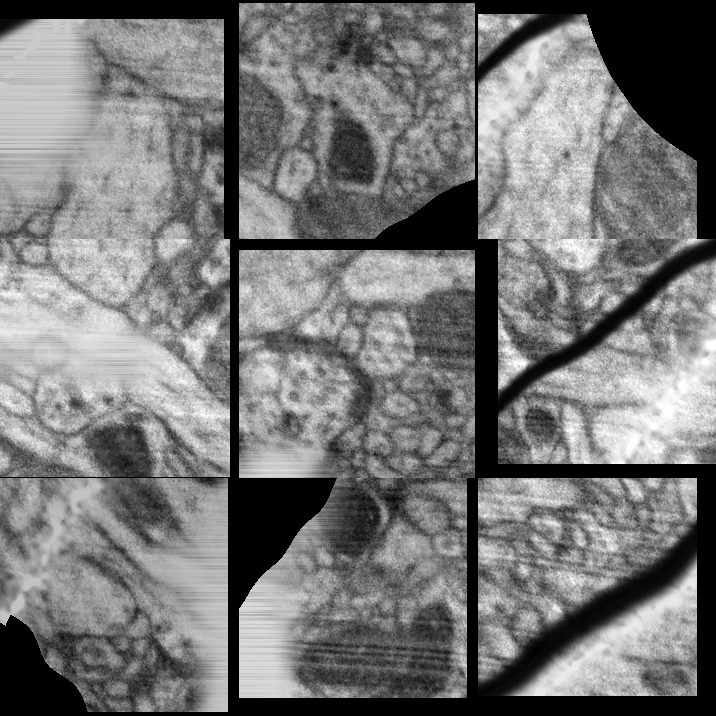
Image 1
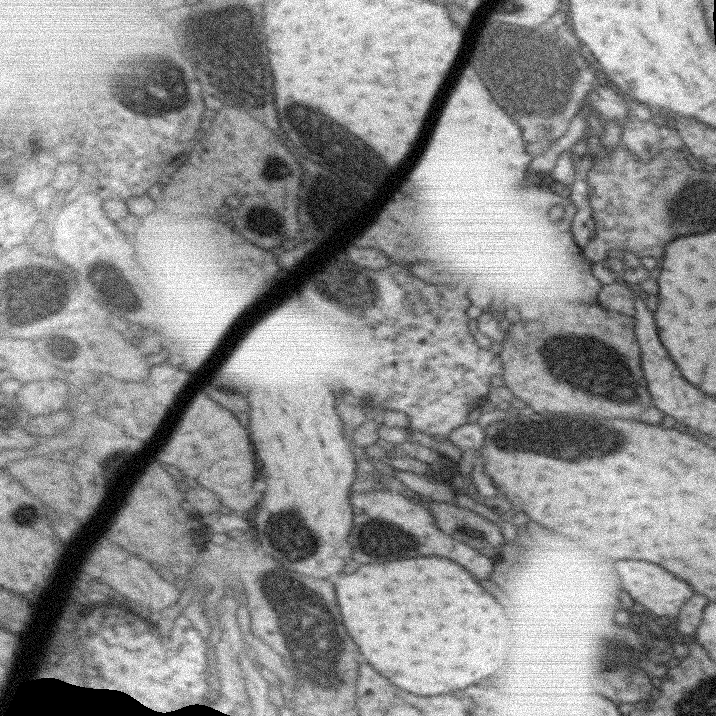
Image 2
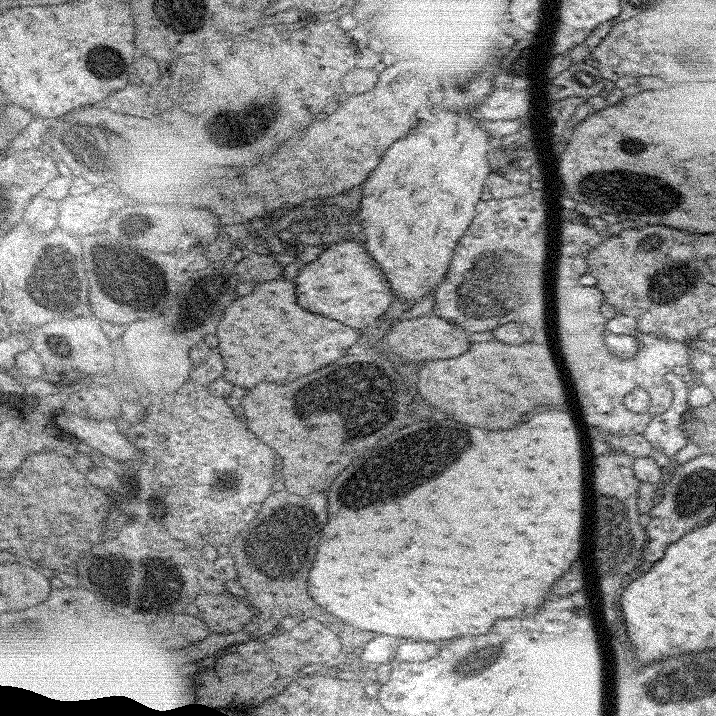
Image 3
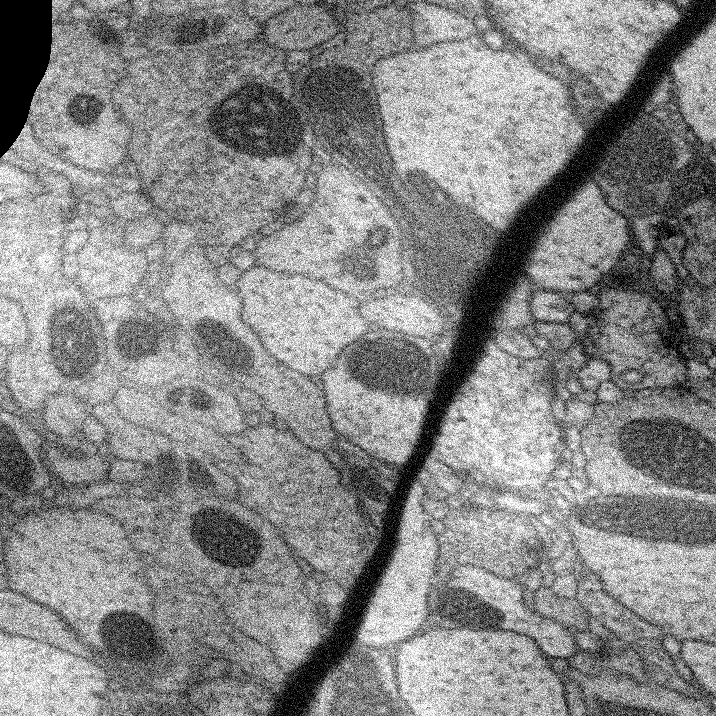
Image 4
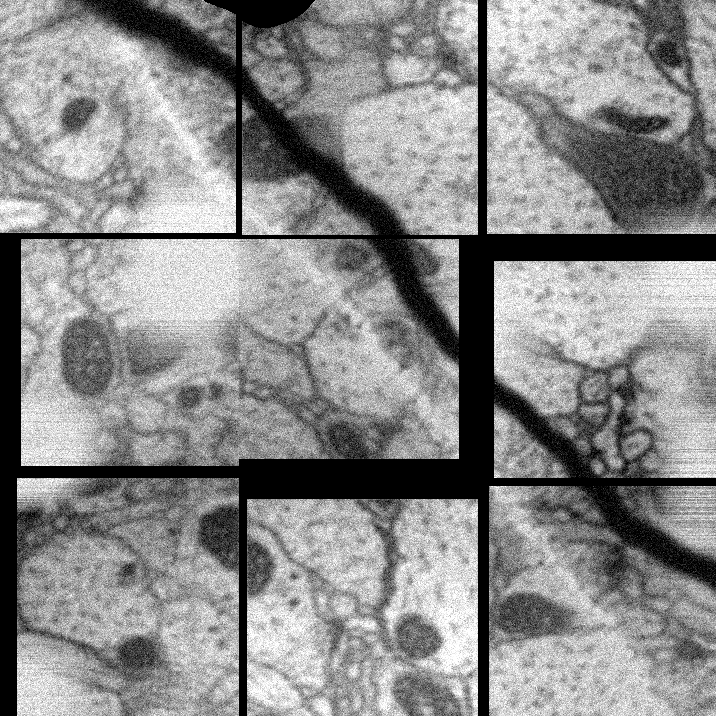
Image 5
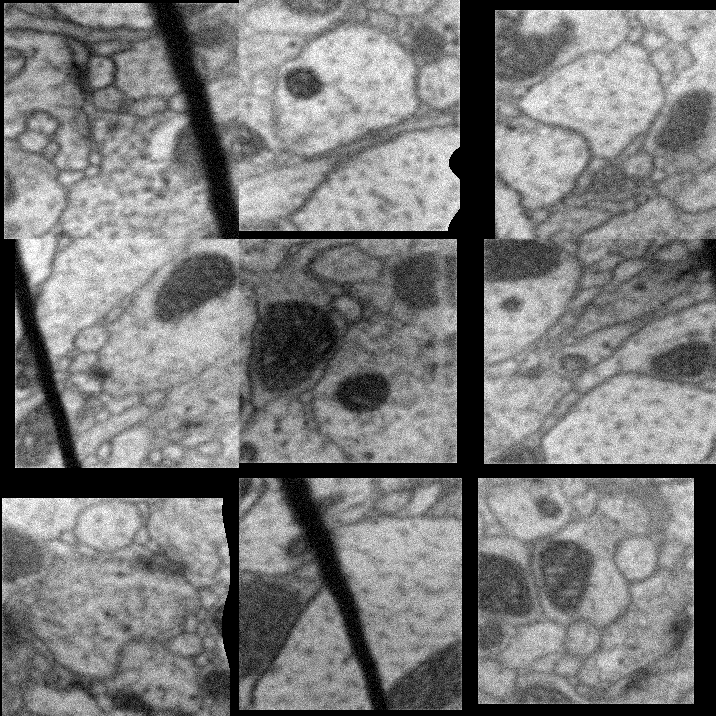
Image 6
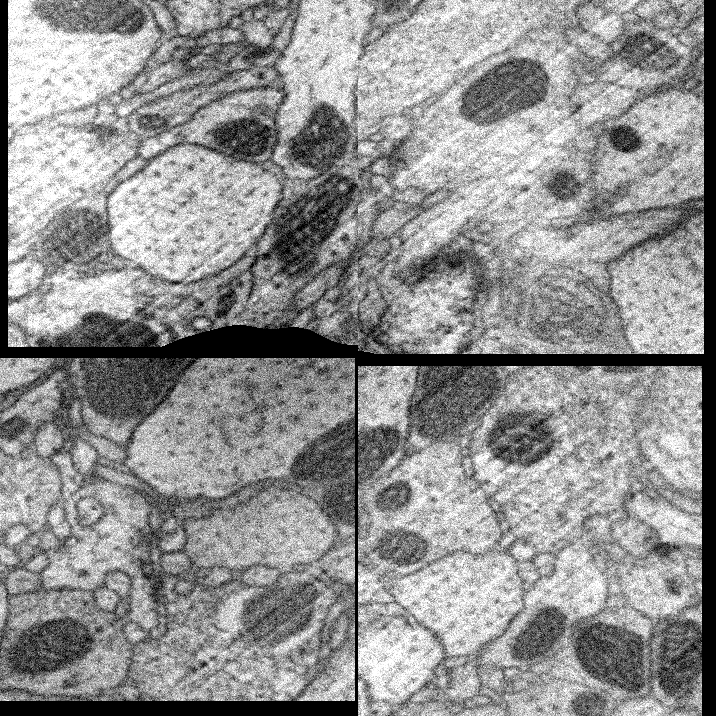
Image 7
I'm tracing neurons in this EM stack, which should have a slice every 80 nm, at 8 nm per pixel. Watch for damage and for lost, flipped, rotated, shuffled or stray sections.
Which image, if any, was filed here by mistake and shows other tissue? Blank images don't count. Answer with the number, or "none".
1

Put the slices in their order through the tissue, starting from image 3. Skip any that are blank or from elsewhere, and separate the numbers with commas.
3, 6, 7, 2, 5, 4

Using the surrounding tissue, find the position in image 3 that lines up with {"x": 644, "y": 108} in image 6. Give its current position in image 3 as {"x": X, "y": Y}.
{"x": 237, "y": 317}

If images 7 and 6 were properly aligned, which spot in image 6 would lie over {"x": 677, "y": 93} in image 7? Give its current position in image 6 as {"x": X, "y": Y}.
{"x": 344, "y": 32}

